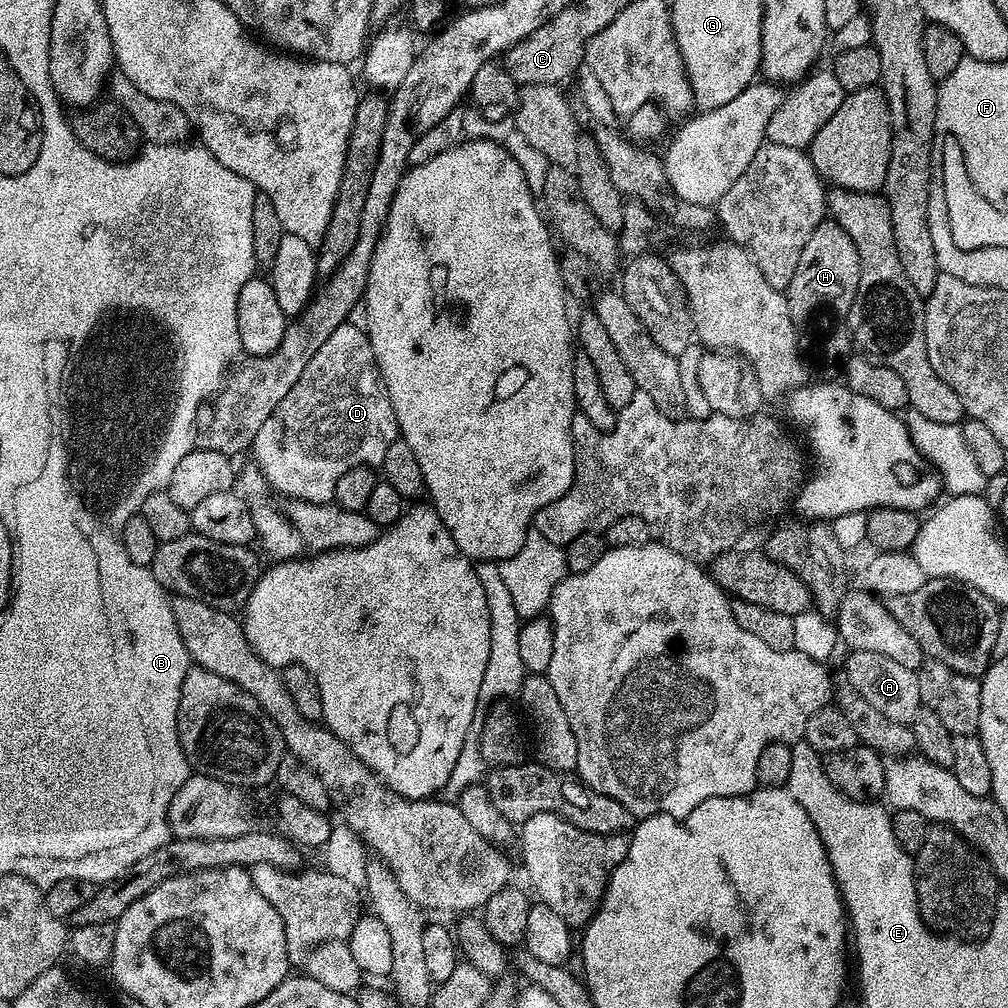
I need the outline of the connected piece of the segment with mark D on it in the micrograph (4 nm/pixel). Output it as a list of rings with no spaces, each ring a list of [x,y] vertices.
[[[349,322],[338,326],[326,342],[306,362],[302,378],[294,382],[290,394],[278,402],[274,414],[262,422],[262,430],[254,438],[250,456],[260,467],[273,493],[281,492],[288,500],[305,500],[315,504],[326,504],[332,500],[338,478],[351,468],[378,466],[386,458],[386,450],[398,439],[396,415],[390,406],[388,392],[380,380],[380,371],[370,346],[370,338],[363,327],[355,328]]]

